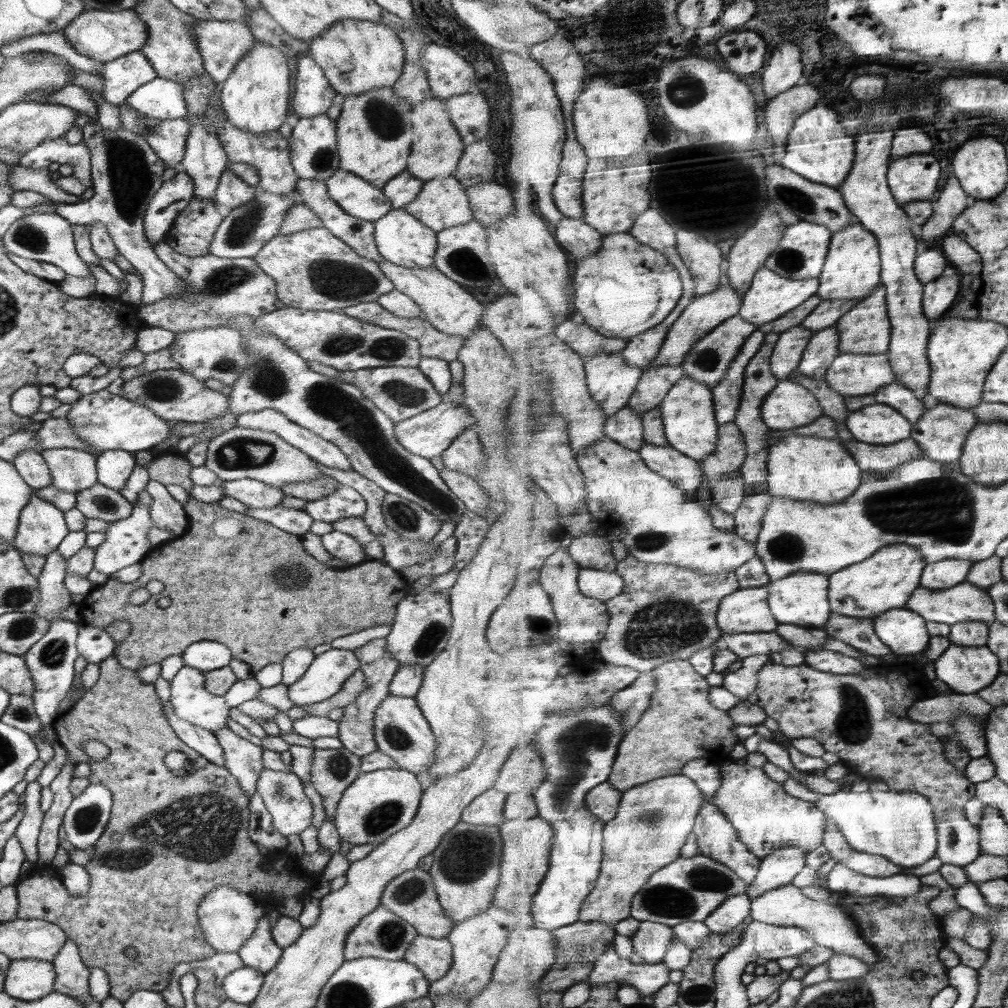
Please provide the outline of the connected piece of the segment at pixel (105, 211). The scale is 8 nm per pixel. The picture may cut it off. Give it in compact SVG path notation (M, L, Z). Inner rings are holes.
M122 127L118 130L101 129L84 144L90 152L95 193L90 199L81 200L77 204L54 203L55 212L73 225L101 222L106 227L118 252L142 277L144 286L141 305L149 305L172 295L181 295L182 291L189 291L189 286L158 258L143 229L148 203L165 181L165 164L150 149L144 137Z

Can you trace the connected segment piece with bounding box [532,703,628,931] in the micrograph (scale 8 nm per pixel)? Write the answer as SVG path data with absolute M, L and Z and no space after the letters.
M608 703L582 707L582 710L576 710L570 716L552 714L546 718L542 730L538 730L536 734L536 746L540 748L546 764L547 779L534 793L539 804L539 816L546 818L556 829L551 871L548 872L547 880L544 880L539 895L535 897L535 906L532 908L537 927L553 931L580 922L584 903L598 886L603 870L606 823L587 807L587 796L599 784L611 778L619 756L620 745L627 738L627 733L623 716Z

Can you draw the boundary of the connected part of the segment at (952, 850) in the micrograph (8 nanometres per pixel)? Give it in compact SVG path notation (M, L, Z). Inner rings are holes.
M950 809L946 822L939 824L939 858L945 864L968 867L983 856L981 828L968 820L968 814L960 809Z

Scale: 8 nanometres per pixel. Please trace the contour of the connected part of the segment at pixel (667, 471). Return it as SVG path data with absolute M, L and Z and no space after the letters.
M647 443L641 448L640 454L648 467L686 490L689 498L694 498L700 486L704 484L705 471L701 462L680 452L672 445Z

